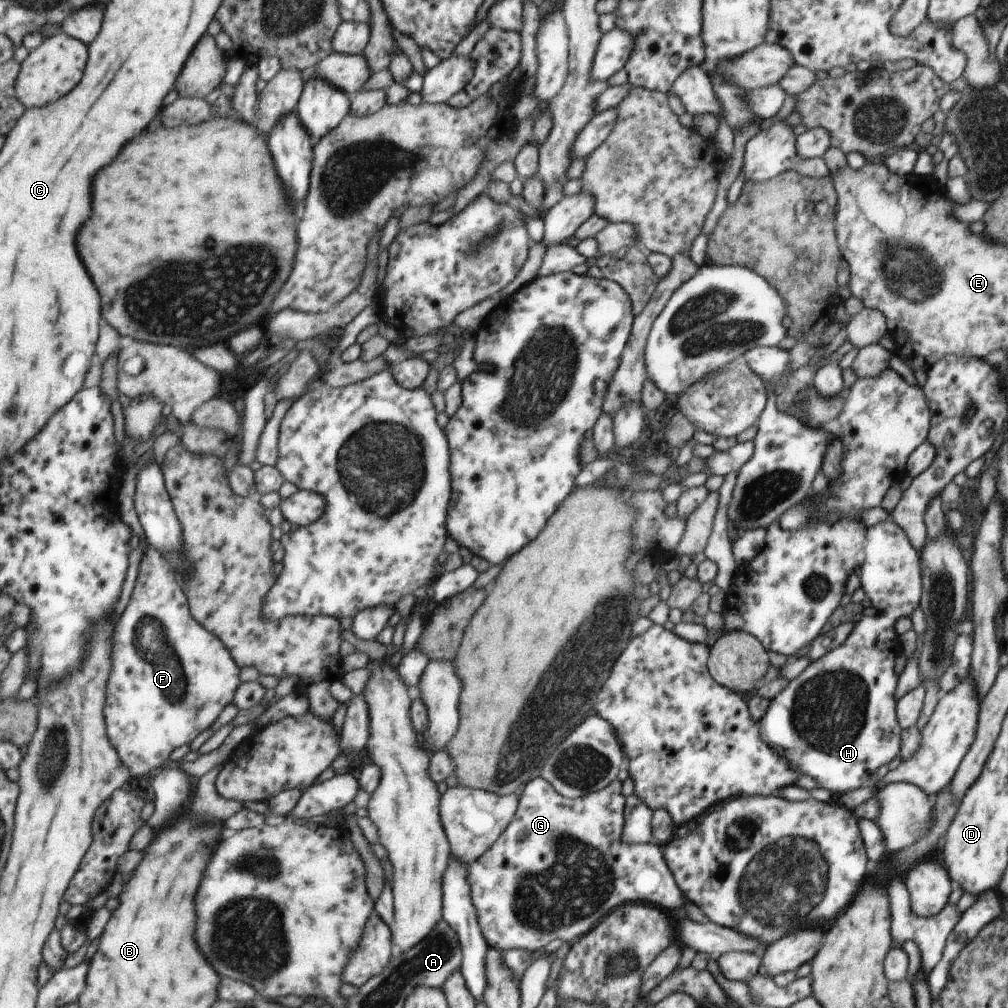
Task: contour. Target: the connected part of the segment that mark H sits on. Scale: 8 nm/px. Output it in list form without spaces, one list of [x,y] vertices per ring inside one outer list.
[[[892,518],[882,522],[882,524],[876,524],[875,526],[868,527],[868,542],[864,547],[864,562],[860,566],[860,584],[865,595],[872,602],[872,608],[876,610],[876,614],[873,616],[863,615],[862,619],[858,621],[850,636],[844,640],[840,646],[833,648],[830,652],[827,652],[822,658],[811,661],[811,663],[804,669],[804,672],[793,678],[789,684],[777,694],[770,701],[770,706],[766,714],[758,721],[758,729],[762,732],[762,738],[768,746],[772,746],[775,750],[780,750],[780,754],[784,754],[784,758],[788,758],[788,762],[792,762],[792,766],[796,766],[796,770],[800,770],[800,774],[810,776],[818,782],[818,786],[830,790],[832,794],[836,796],[842,795],[844,792],[856,790],[860,788],[882,764],[890,763],[890,760],[894,760],[894,756],[898,756],[900,752],[900,724],[898,724],[898,718],[896,718],[896,672],[894,672],[894,660],[896,660],[896,648],[898,648],[898,634],[894,630],[894,624],[898,618],[911,617],[912,612],[916,608],[921,608],[920,602],[923,598],[923,570],[922,559],[919,556],[919,550],[916,550],[915,546],[912,546],[911,539],[907,534],[904,534],[904,530]]]

